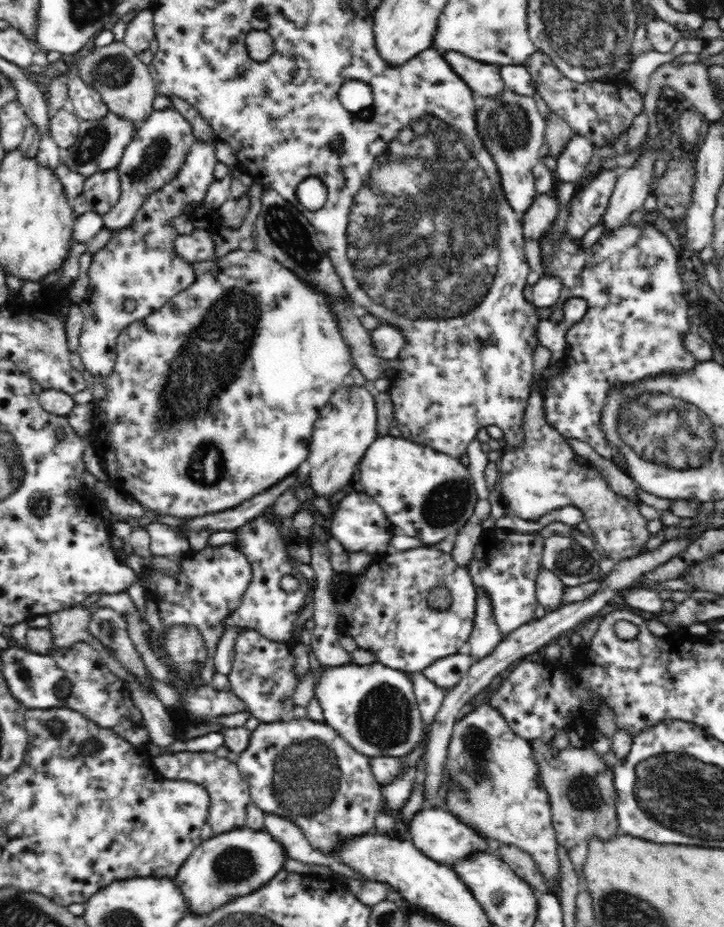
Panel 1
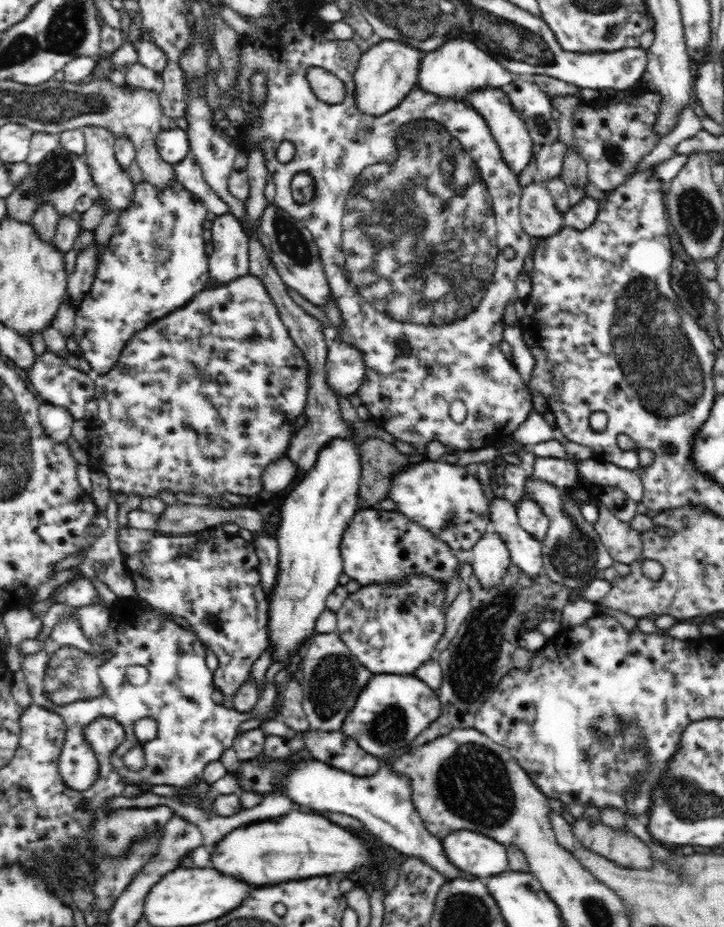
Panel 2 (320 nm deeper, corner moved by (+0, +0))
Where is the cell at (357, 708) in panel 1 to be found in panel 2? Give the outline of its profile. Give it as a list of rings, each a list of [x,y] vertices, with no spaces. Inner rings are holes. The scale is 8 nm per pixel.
[[[373,674],[356,696],[356,702],[343,720],[341,731],[367,753],[384,761],[406,751],[409,742],[432,721],[440,718],[440,710],[442,705],[437,691],[414,674]]]

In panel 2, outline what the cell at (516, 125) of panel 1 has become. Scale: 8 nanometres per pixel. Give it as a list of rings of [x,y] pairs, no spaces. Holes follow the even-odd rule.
[[[530,184],[522,188],[519,209],[523,229],[530,237],[548,238],[566,225],[550,191],[541,185]]]

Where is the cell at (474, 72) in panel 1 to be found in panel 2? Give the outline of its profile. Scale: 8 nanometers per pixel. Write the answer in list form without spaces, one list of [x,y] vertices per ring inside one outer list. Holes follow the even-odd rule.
[[[488,86],[488,88],[482,88],[482,90],[470,92],[467,102],[477,110],[489,126],[501,150],[504,162],[514,174],[519,175],[530,164],[532,150],[536,144],[531,139],[523,119],[520,118],[520,112],[513,106],[504,88],[491,88],[491,86]]]

